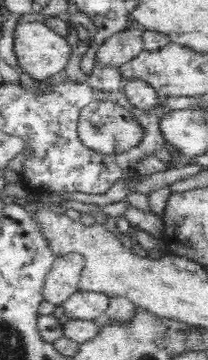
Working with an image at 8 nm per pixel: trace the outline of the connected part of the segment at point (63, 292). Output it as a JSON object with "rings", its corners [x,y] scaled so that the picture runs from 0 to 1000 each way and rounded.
{"rings":[[[385,706],[269,719],[216,775],[207,828],[269,853],[298,853],[337,822],[380,811],[385,772],[413,722]]]}

